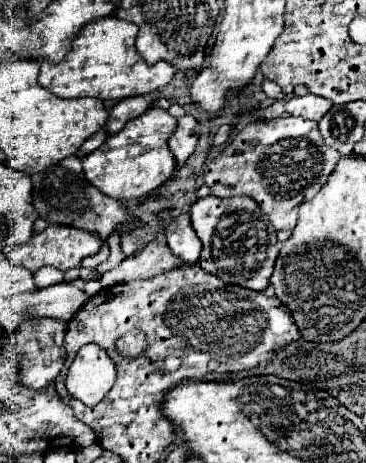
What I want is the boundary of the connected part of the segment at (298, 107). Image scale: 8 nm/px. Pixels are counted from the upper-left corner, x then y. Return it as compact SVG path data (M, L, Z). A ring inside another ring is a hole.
M312 93L306 95L294 95L288 103L286 103L286 111L290 115L298 115L298 117L306 117L312 121L320 121L328 111L330 111L332 103L326 101L324 97L316 97Z

